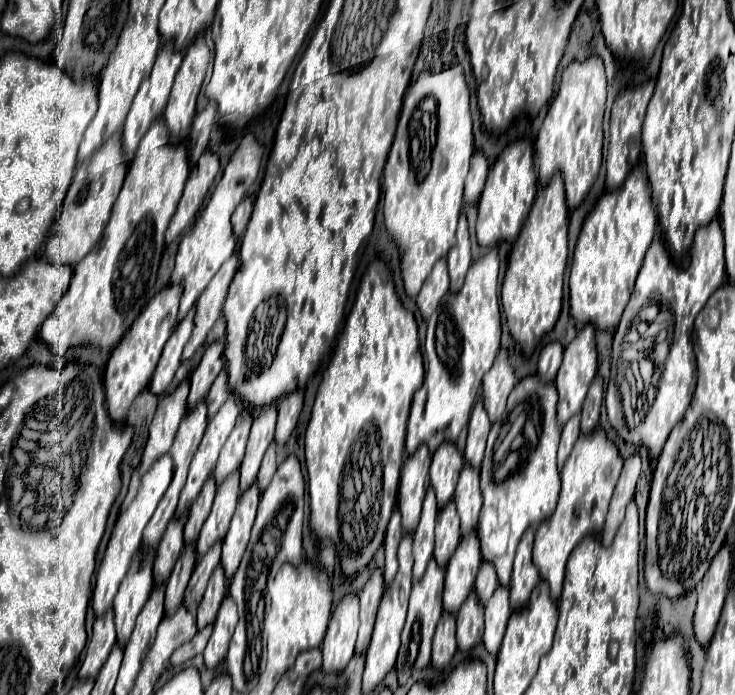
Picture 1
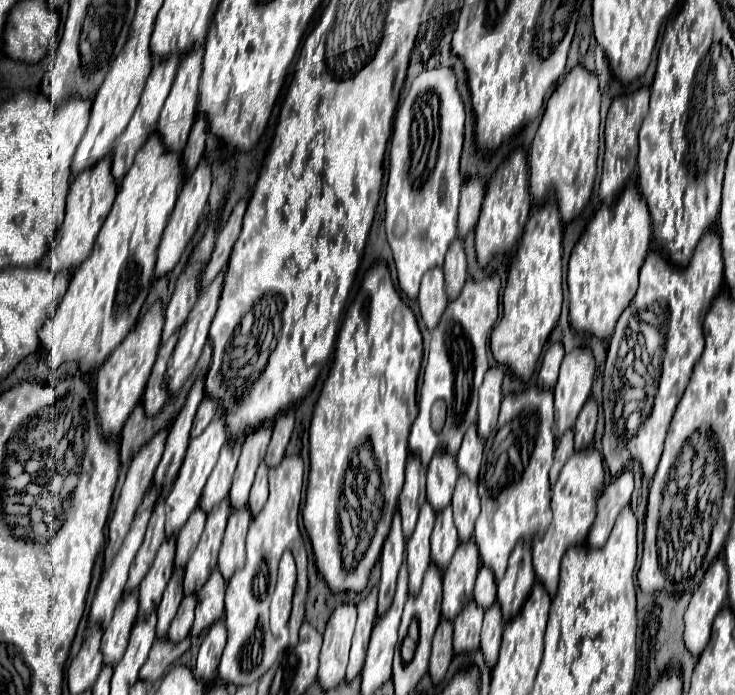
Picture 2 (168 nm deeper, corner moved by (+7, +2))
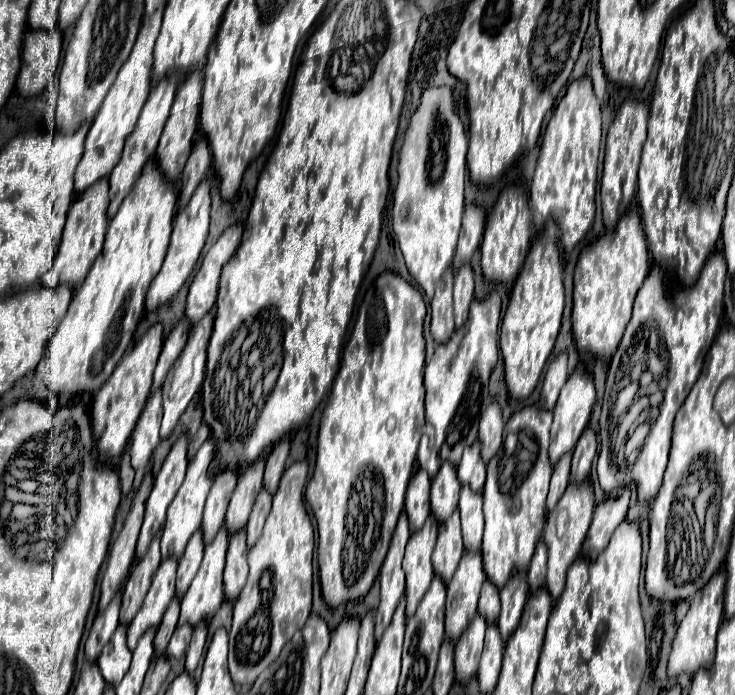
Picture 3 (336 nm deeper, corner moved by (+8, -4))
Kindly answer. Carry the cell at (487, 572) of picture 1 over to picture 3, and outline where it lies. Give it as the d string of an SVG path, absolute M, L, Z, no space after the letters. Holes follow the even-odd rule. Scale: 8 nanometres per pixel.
M486 580L482 594L480 594L480 604L478 604L478 612L488 620L488 624L494 624L500 616L500 596L498 596L498 588Z

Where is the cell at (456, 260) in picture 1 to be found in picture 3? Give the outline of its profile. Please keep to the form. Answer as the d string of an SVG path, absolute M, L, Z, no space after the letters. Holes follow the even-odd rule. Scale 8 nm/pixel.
M466 264L466 268L460 268L460 272L456 272L454 278L454 318L456 318L456 328L462 328L466 318L468 318L468 310L474 298L474 274L470 264Z

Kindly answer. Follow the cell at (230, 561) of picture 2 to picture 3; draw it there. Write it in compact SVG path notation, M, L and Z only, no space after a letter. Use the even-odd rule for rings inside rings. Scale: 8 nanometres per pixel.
M244 530L236 532L230 536L228 544L228 556L226 556L226 570L224 570L224 588L226 588L226 598L234 602L248 578L248 548L246 548L246 536Z

